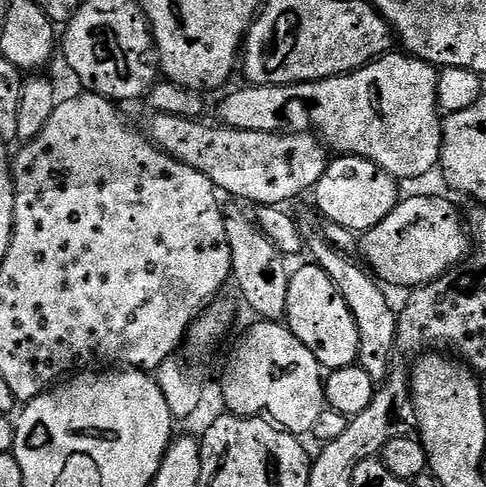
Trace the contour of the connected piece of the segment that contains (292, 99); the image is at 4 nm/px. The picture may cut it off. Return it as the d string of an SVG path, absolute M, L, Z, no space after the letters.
M389 52L351 74L323 78L317 82L297 82L295 86L254 86L244 84L241 90L228 94L220 102L219 121L230 130L246 132L296 132L300 126L300 106L311 129L329 151L344 156L369 158L391 178L424 178L440 165L440 149L444 139L442 114L436 105L438 92L437 67L407 53Z

